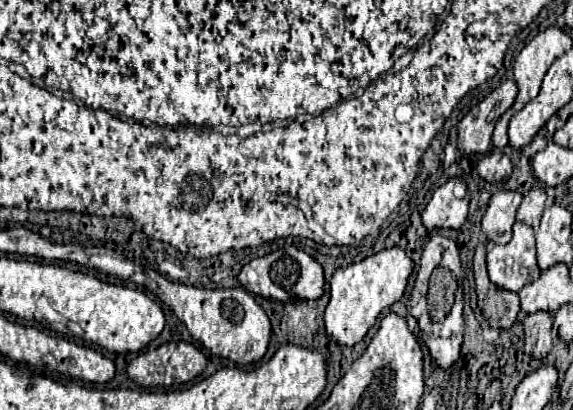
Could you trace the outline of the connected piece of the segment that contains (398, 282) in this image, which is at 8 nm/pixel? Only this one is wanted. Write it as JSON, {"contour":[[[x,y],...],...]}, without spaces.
{"contour":[[[401,247],[383,249],[359,263],[337,269],[331,277],[331,299],[325,309],[327,333],[341,345],[355,345],[377,323],[383,309],[401,299],[407,279],[413,271],[411,257]]]}

